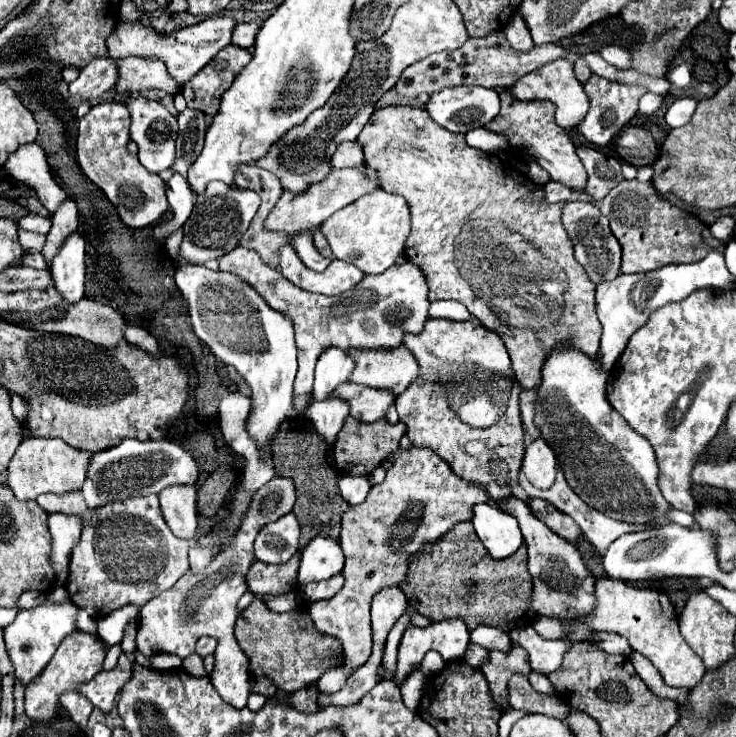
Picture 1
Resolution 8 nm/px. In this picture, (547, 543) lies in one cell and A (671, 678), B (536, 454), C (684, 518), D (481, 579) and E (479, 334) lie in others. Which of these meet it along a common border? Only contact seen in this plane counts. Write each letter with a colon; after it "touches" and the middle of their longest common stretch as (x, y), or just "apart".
A: touches (594, 598)
B: apart
C: apart
D: touches (531, 578)
E: touches (502, 499)

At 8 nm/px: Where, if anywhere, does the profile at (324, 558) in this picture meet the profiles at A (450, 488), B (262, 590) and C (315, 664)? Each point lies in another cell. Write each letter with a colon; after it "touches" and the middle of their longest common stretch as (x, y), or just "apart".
A: touches (343, 553)
B: touches (297, 571)
C: apart

